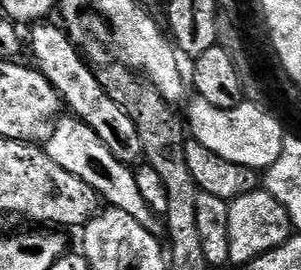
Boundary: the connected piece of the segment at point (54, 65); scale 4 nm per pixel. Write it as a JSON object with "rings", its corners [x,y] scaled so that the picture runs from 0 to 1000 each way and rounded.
{"rings":[[[136,96],[106,107],[120,248],[159,289],[169,319],[183,319],[183,333],[199,348],[206,381],[226,411],[289,467],[302,467],[302,481],[329,496],[329,526],[342,526],[342,541],[355,541],[355,556],[369,556],[369,570],[382,570],[395,600],[432,615],[465,611],[475,581],[462,481],[449,481],[449,452],[435,452],[422,407],[409,407],[409,393],[395,393],[395,378],[382,378],[382,363],[369,363],[369,348],[342,333],[322,267],[282,241],[279,215],[286,211],[243,159],[226,115],[193,104],[176,104],[166,119],[146,119]]]}

